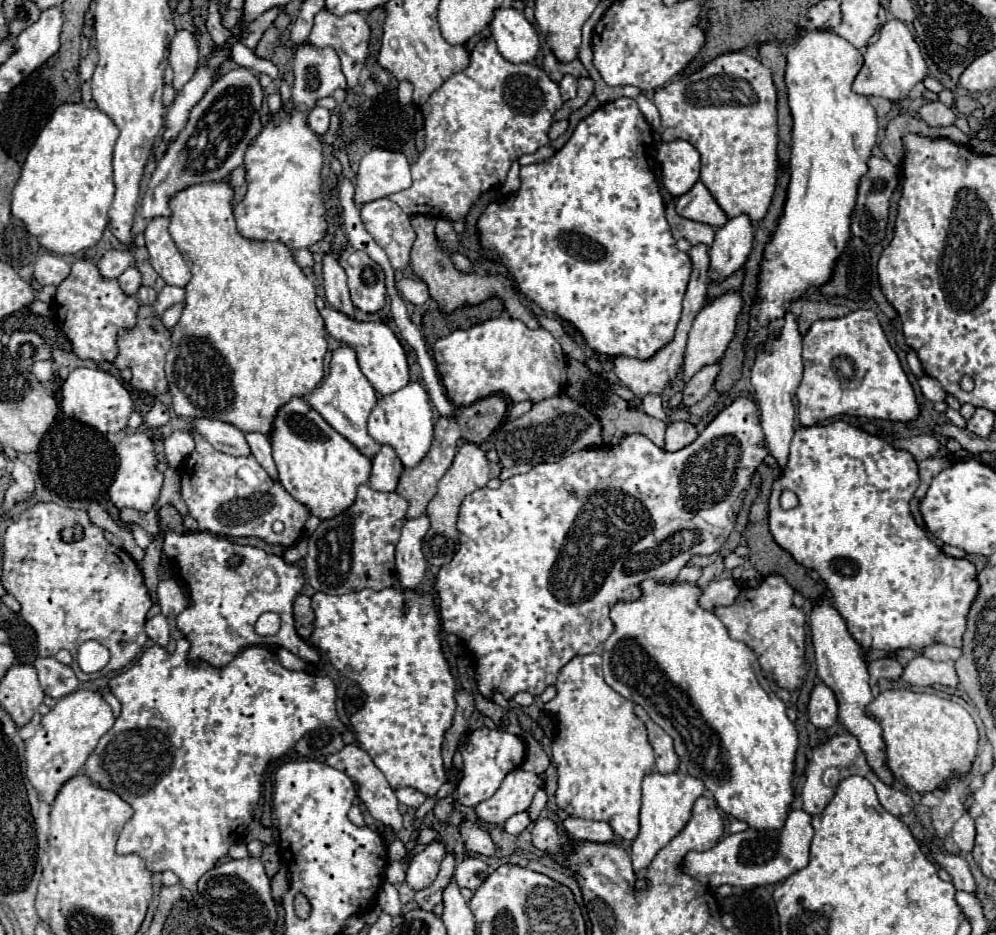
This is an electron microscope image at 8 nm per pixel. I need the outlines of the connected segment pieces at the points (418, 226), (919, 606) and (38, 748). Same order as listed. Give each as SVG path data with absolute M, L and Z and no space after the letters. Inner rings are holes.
M413 216L411 218L411 224L415 228L415 244L411 248L411 268L415 272L415 276L419 276L427 288L429 288L429 294L431 298L439 304L439 310L445 312L445 314L451 314L453 310L461 308L461 306L477 306L489 298L501 298L503 304L505 304L505 310L509 312L511 318L519 318L527 328L531 330L537 330L539 328L539 322L533 318L533 314L521 306L521 302L515 298L515 292L513 292L513 284L503 278L503 276L479 276L479 274L463 274L459 272L449 254L437 244L437 238L435 238L435 218L433 216Z
M843 420L825 424L825 426L807 426L807 428L799 428L795 432L795 438L791 442L791 454L789 454L789 464L783 470L781 478L775 480L773 484L773 492L771 492L771 500L769 500L769 528L771 534L775 538L775 542L787 550L799 564L813 568L819 572L819 576L825 580L831 596L833 596L833 604L839 610L839 614L845 618L847 628L851 632L851 636L855 638L855 642L861 648L871 648L871 650L885 650L885 652L897 652L903 648L911 648L915 652L923 652L927 646L943 642L947 646L961 646L963 644L963 634L967 630L967 612L971 608L971 604L975 602L975 596L979 592L979 582L977 582L977 568L973 562L969 562L967 558L951 558L947 556L941 548L937 548L937 544L933 540L927 538L925 530L921 526L917 526L917 522L911 516L909 510L909 502L915 494L919 486L919 474L917 474L917 462L915 458L907 452L907 450L897 450L893 448L889 442L885 442L879 436L867 434ZM783 490L791 490L797 494L799 498L799 506L791 508L791 512L783 510L779 506L779 496Z
M77 690L61 698L49 714L45 714L35 728L35 734L25 740L25 762L27 778L33 784L37 796L49 806L53 804L59 788L77 776L85 766L85 760L95 750L99 738L115 724L111 706L101 698L99 692Z

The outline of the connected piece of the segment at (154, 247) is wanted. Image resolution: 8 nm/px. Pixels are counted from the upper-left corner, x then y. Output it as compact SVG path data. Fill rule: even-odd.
M151 218L145 230L145 246L151 256L151 266L171 286L185 288L191 280L191 270L177 250L169 234L169 218Z

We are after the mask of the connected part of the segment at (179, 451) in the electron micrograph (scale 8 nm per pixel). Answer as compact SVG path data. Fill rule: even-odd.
M173 432L171 436L167 436L163 440L165 444L165 456L167 456L167 462L171 468L177 468L181 466L181 462L193 452L195 448L195 442L193 438L187 434L187 432Z

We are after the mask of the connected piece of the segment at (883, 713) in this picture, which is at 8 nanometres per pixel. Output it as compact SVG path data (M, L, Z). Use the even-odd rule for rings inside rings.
M887 690L867 706L867 712L883 728L887 764L895 780L905 784L909 790L927 794L941 784L947 784L951 778L963 776L971 770L979 734L973 718L961 704L927 692Z

